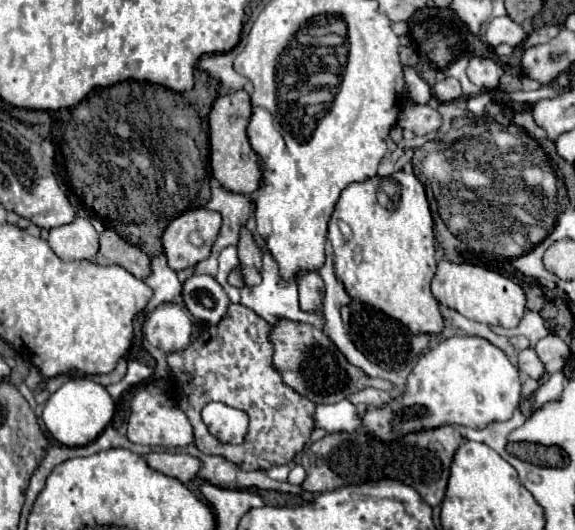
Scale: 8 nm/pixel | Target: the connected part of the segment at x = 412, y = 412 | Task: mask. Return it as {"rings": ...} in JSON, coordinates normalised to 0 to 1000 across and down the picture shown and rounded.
{"rings":[[[786,634],[765,645],[758,657],[741,660],[741,668],[730,672],[727,687],[710,709],[706,740],[664,770],[637,774],[630,800],[637,804],[637,811],[650,815],[657,830],[682,834],[692,823],[699,823],[699,815],[720,815],[720,808],[758,808],[769,800],[842,808],[852,796],[877,796],[894,781],[894,774],[901,770],[901,758],[904,758],[904,702],[887,683],[887,675],[845,638]]]}

